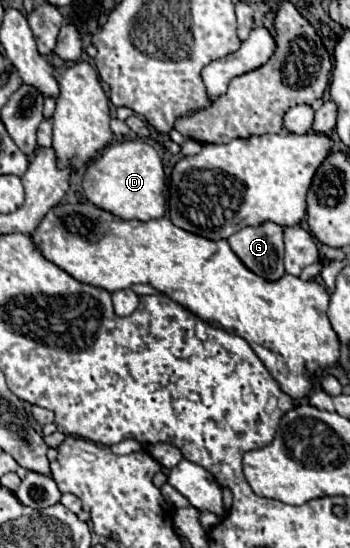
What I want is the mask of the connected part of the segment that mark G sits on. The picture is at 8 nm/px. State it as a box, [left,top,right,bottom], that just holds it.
[228,223,284,283]

